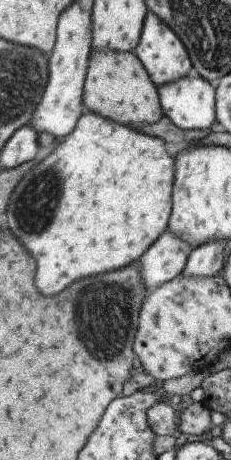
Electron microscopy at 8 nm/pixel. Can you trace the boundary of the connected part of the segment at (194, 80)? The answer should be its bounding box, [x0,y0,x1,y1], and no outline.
[157,72,215,130]

